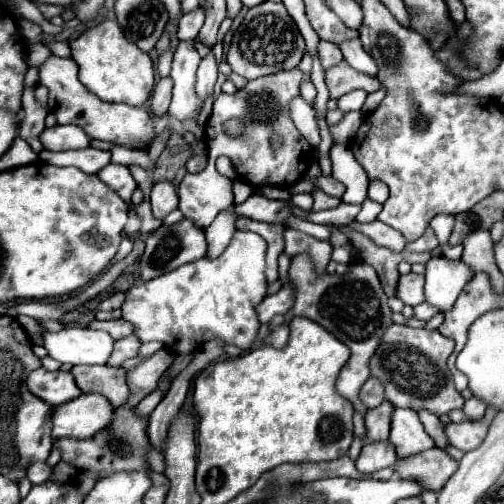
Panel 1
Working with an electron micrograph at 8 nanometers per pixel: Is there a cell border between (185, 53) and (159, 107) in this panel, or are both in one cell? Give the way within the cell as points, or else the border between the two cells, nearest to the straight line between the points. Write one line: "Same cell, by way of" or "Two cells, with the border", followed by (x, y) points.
Two cells, with the border (167, 114), (173, 97), (173, 81), (170, 76)

